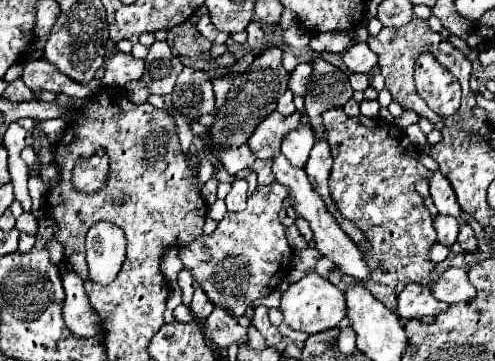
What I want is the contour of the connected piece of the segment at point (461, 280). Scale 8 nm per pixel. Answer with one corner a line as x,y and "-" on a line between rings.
447,268
427,288
431,288
431,294
437,296
437,300
447,302
447,304
467,302
475,296
475,288
469,284
465,268

